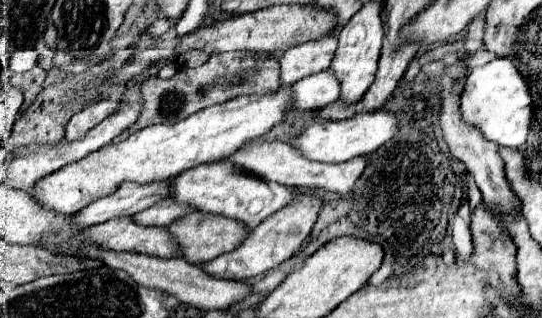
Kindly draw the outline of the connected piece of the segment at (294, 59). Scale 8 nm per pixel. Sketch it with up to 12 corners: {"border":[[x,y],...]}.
{"border":[[337,39],[287,49],[279,57],[281,85],[329,69]]}

